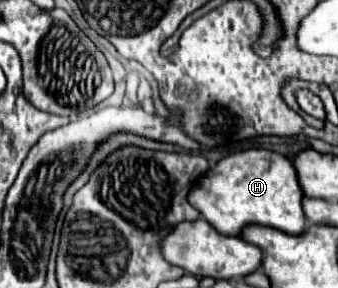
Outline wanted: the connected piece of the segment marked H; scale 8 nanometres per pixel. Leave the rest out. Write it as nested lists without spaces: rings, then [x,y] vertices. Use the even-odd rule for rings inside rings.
[[[248,149],[224,157],[206,173],[206,179],[192,189],[192,197],[188,197],[216,231],[236,237],[242,235],[246,225],[264,225],[290,235],[302,235],[308,227],[302,199],[304,191],[298,183],[294,163],[266,149]]]

